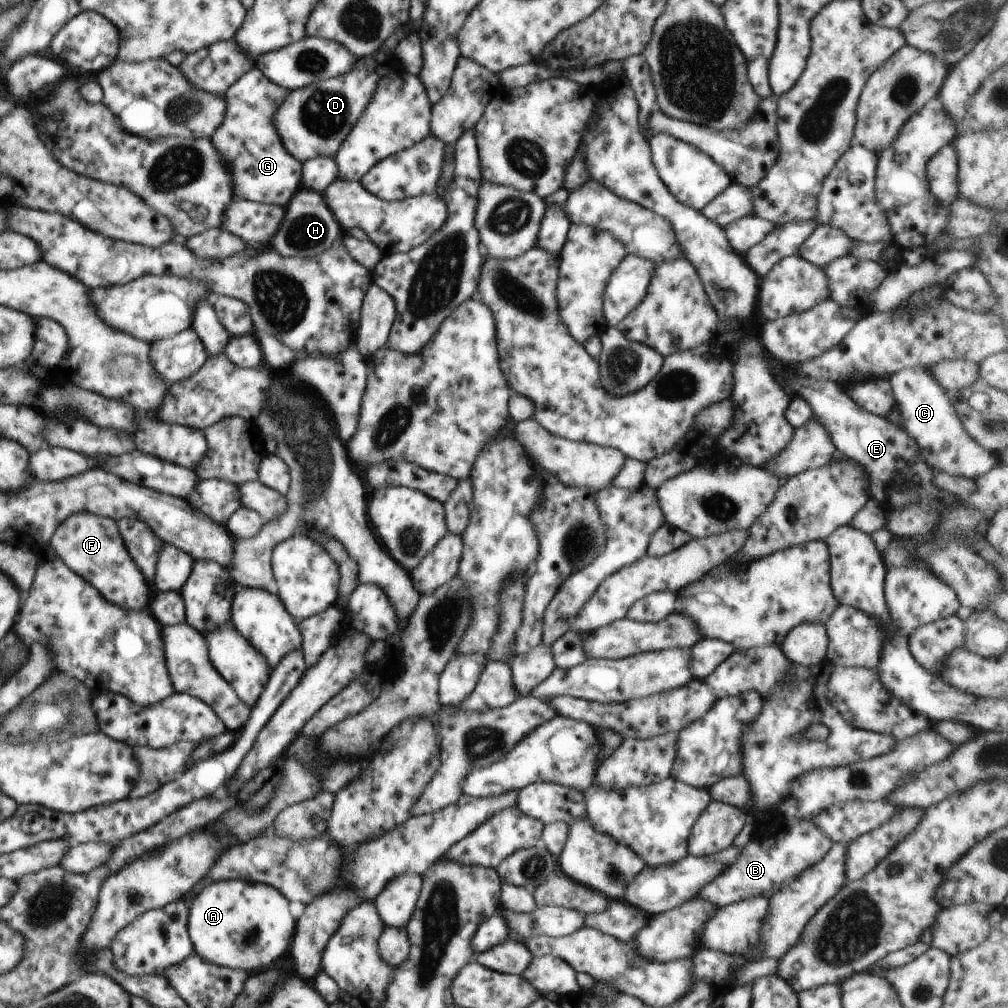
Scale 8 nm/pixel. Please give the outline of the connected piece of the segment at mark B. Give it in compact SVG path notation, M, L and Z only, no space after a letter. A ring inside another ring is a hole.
M792 820L790 828L785 828L779 836L772 839L753 840L742 848L742 854L734 858L710 884L704 884L694 898L708 900L708 904L727 906L752 896L770 899L782 886L798 876L802 870L821 862L830 852L834 842L826 837L822 828L811 821Z

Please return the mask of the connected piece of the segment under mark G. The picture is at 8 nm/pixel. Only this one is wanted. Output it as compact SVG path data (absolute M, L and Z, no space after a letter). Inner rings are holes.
M252 68L245 74L242 74L236 83L228 88L224 98L226 98L226 118L224 124L220 124L211 140L218 152L218 158L224 166L228 166L230 176L234 180L234 194L236 198L245 199L253 202L269 203L286 208L290 200L299 192L302 179L302 163L294 156L286 152L286 148L280 142L280 136L274 126L274 114L276 110L284 104L284 98L289 94L278 84L274 84L264 76L258 68Z

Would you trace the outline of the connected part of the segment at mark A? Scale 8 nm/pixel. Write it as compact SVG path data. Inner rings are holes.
M242 880L208 884L188 908L187 930L195 953L208 963L248 974L265 971L286 954L297 922L290 913L289 901L276 888Z

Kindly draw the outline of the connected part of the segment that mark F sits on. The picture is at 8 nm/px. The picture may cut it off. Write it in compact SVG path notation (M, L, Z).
M76 512L68 516L50 540L54 552L74 570L75 574L86 578L108 602L120 606L122 610L144 610L149 607L153 592L148 588L146 578L130 557L116 521L90 512Z

